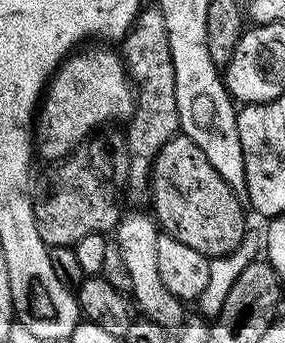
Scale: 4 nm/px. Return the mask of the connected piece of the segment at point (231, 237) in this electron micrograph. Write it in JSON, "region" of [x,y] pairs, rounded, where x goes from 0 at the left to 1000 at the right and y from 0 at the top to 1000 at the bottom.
{"region":[[[621,391],[604,408],[579,414],[579,426],[565,426],[530,496],[526,571],[544,592],[540,638],[565,656],[568,673],[582,685],[621,694],[621,706],[649,706],[649,717],[677,717],[677,729],[719,741],[730,752],[804,743],[849,706],[853,685],[867,676],[870,621],[842,574],[796,539],[789,519],[775,519],[775,507],[761,507],[761,496],[733,484],[705,426],[691,426],[691,414],[677,414],[649,394]]]}

